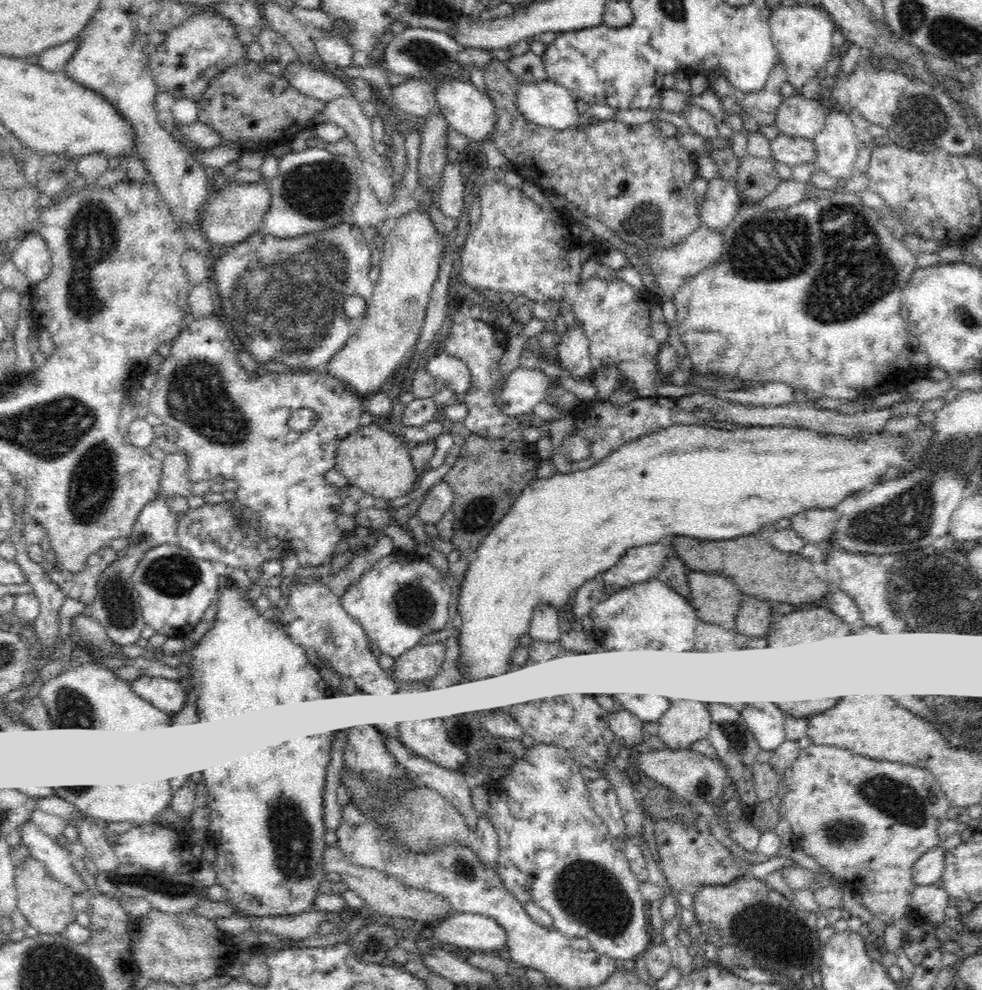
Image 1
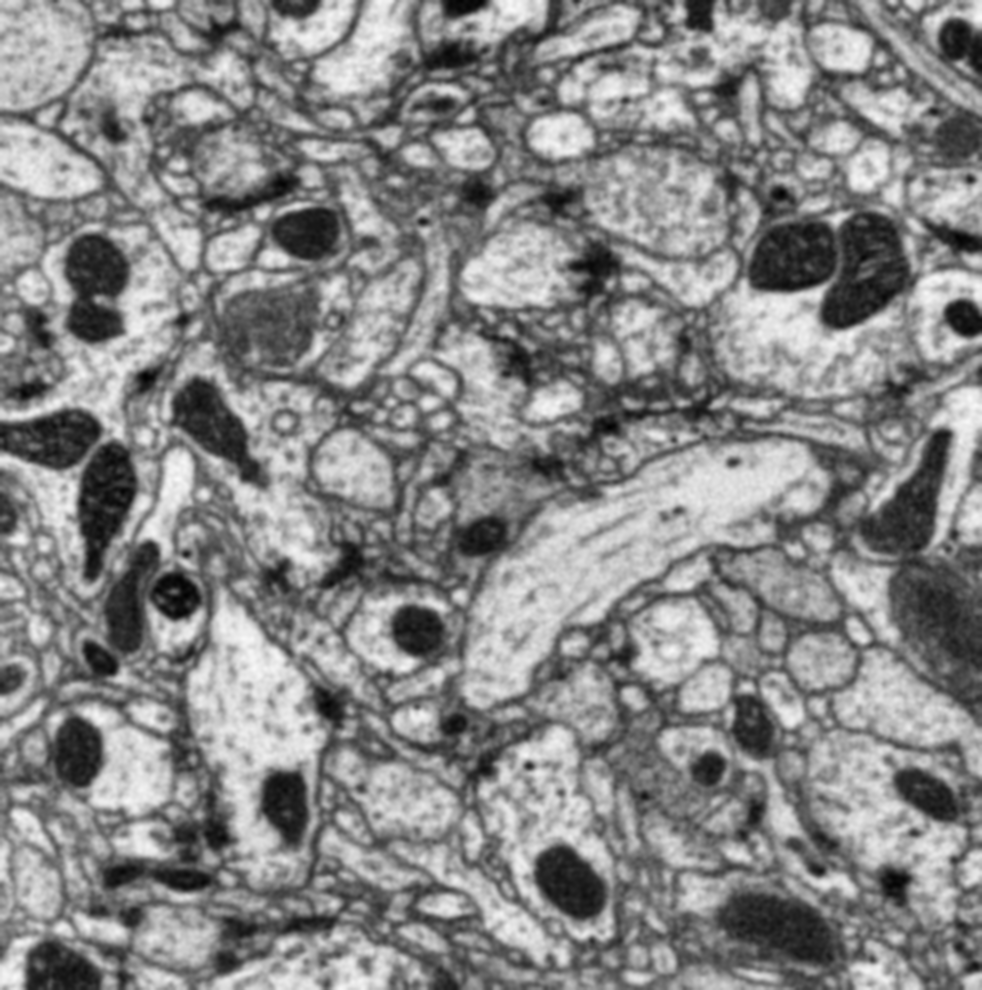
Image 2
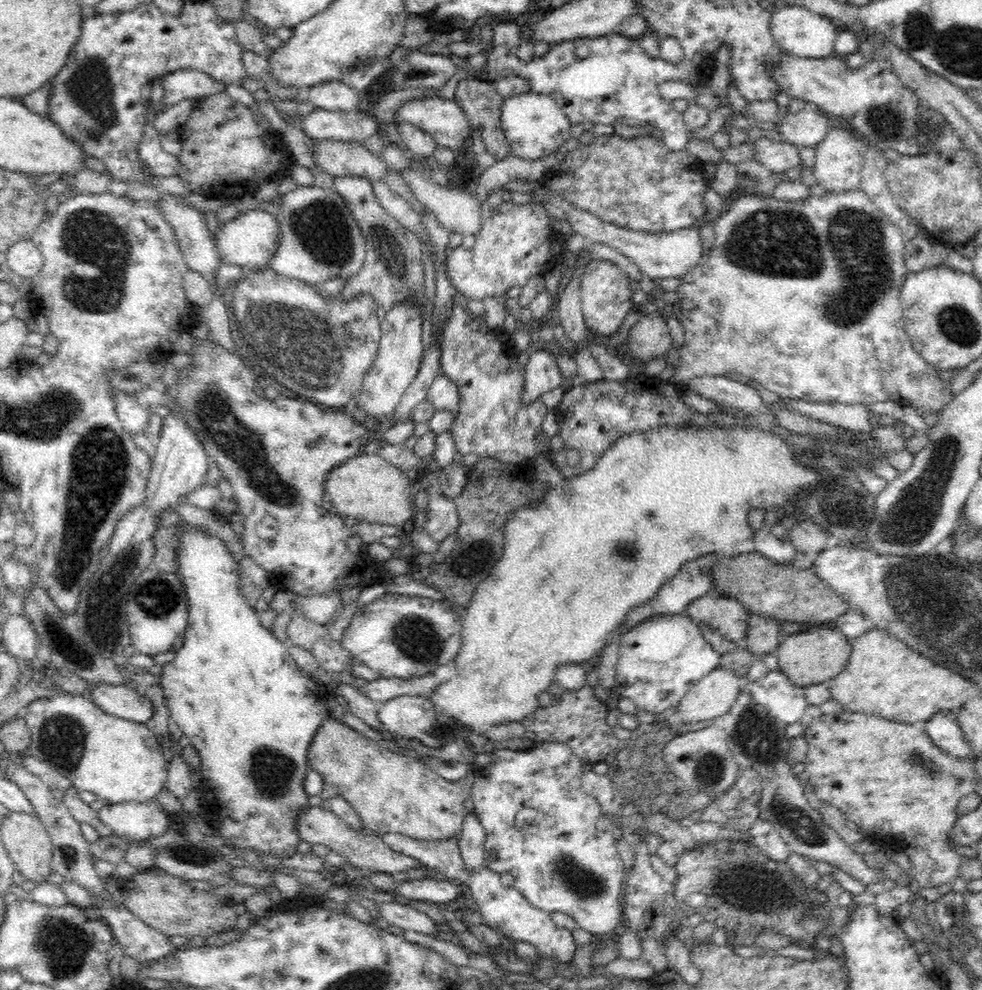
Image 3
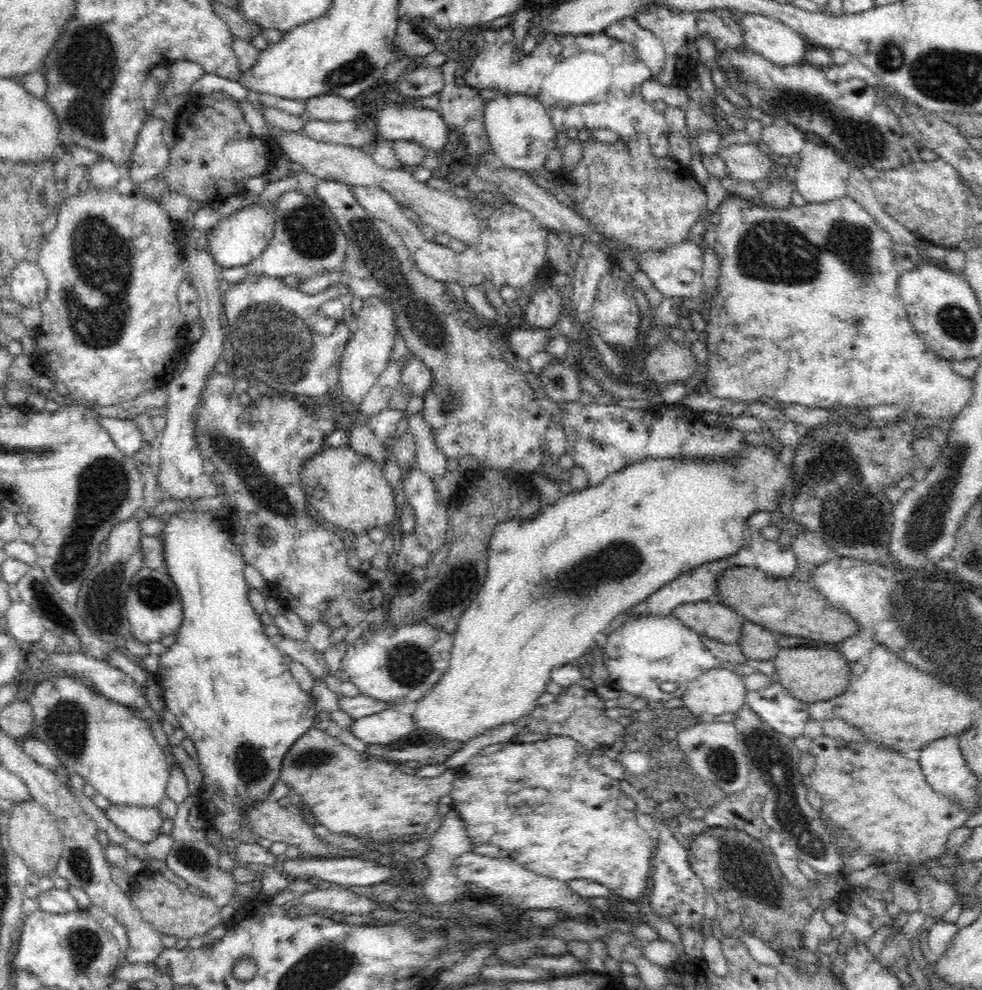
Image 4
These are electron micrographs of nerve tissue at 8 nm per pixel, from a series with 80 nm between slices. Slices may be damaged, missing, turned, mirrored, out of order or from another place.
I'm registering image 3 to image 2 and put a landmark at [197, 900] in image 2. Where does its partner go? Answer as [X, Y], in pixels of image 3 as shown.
[190, 872]

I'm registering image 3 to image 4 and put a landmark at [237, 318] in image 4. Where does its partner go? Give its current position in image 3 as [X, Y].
[252, 317]

